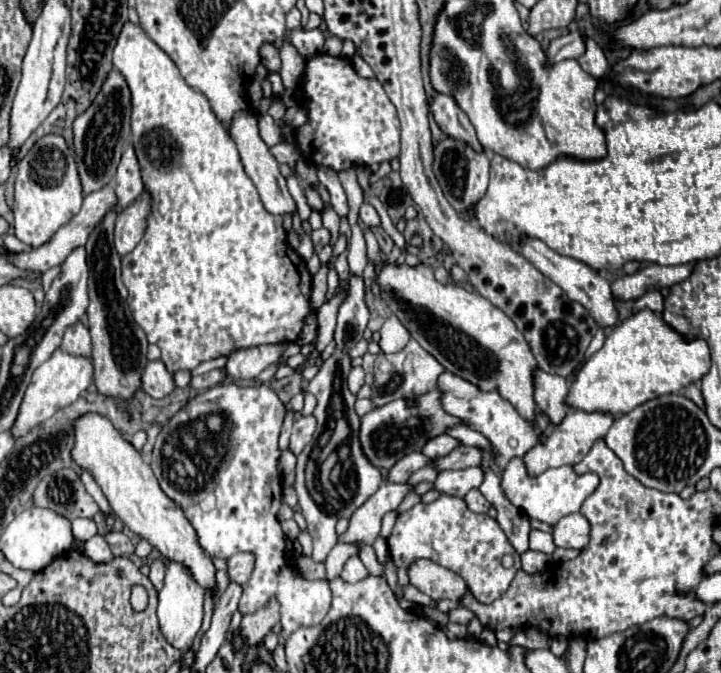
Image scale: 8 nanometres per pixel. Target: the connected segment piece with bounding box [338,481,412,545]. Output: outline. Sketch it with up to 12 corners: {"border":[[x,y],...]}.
{"border":[[384,481],[354,515],[338,541],[372,545],[382,517],[394,511],[406,483]]}

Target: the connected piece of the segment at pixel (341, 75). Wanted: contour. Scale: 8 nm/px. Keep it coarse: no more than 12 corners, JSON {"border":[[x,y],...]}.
{"border":[[306,59],[302,155],[334,171],[400,153],[396,107],[348,59]]}

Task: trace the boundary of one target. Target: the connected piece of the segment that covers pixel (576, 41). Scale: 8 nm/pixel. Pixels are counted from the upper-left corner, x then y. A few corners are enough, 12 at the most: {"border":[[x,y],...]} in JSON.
{"border":[[574,31],[552,39],[546,59],[578,59],[586,35]]}

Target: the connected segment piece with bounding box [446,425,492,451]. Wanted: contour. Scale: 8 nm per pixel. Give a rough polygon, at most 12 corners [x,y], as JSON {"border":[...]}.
{"border":[[466,425],[450,427],[450,437],[458,439],[462,445],[480,447],[486,451],[490,443],[478,431]]}

